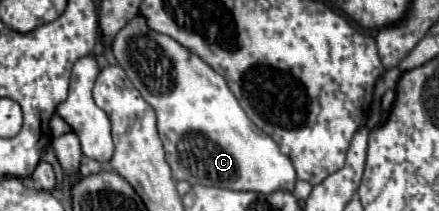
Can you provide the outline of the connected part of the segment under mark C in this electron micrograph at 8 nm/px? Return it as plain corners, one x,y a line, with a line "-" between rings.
142,16
130,20
116,34
112,52
134,88
154,108
158,134
176,180
260,194
292,192
296,170
290,158
280,152
280,146
270,136
254,126
226,80
206,62
186,52
170,36
148,30

